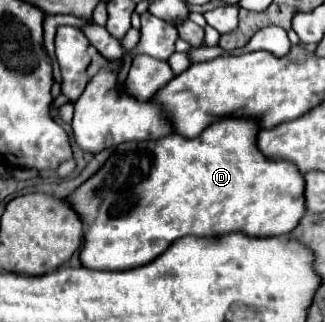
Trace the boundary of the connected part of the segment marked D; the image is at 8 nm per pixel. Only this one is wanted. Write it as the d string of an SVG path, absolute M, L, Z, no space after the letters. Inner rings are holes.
M224 117L216 123L212 123L208 129L202 131L200 137L196 139L186 139L178 133L172 133L170 137L164 137L162 141L140 141L140 143L126 143L126 145L118 145L116 151L110 155L110 159L104 163L104 167L92 175L84 185L80 185L76 189L76 193L70 197L72 207L80 213L80 217L84 219L86 225L86 233L84 233L84 249L80 253L80 261L84 267L90 269L106 269L106 271L124 271L124 269L134 269L140 265L146 265L150 261L154 261L158 255L162 255L172 241L184 237L184 235L196 235L196 237L210 237L210 235L222 235L228 231L244 231L252 237L270 237L270 235L288 235L304 217L306 213L306 203L304 203L304 175L298 171L298 167L286 159L270 159L266 157L258 145L256 145L256 137L258 137L260 125L258 121L250 119L250 117Z

